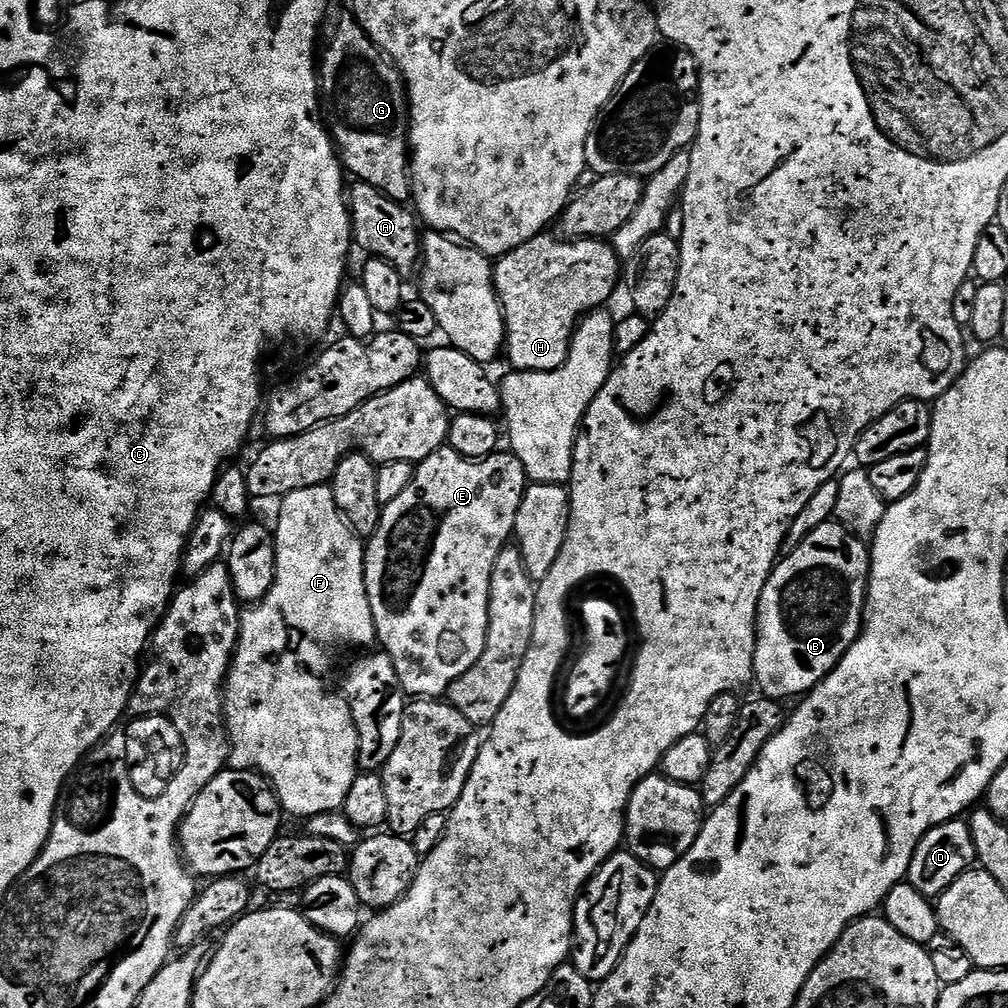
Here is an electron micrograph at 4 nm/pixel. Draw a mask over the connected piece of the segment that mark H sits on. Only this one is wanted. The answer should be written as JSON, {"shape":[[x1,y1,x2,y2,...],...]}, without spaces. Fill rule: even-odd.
{"shape":[[549,234,535,236,522,246,499,257,494,264,496,294,504,312,504,346,506,357,517,372,558,370,570,354,572,339,580,321,590,312,603,309,616,292,616,279,622,276,622,258,604,238,580,238,559,244]]}

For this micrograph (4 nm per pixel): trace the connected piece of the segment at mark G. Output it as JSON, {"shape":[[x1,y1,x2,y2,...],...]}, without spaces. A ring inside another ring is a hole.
{"shape":[[351,15,344,16,332,28,332,33,328,36,328,45,323,45,322,55,318,60,318,79,320,82,320,95,322,97,323,107,327,112,327,126,332,133,333,140,336,141,336,147,340,153,341,161,349,173,356,175,355,179,362,184,369,184,382,194,401,202,407,201,412,195,412,174,410,171,410,109,408,107,408,86,404,83,404,75,400,73,399,68,393,64,392,59,384,54,379,46,368,37,362,30,362,26]]}

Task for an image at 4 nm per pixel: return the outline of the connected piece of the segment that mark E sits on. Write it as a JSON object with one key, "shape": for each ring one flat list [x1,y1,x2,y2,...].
{"shape":[[447,446,440,448,434,454,430,454,425,460,416,464,416,473,410,482,410,486,406,486,406,490,402,490,402,494,398,494,398,498,394,498,394,502,383,505,380,513,380,525,376,527,376,532,367,541,364,549,364,581,366,582,366,594,370,598,370,610,374,614,374,626,376,627,376,638,379,647,388,655,390,662,394,666,394,670,398,670,398,682,404,687,405,693,412,698,440,698,448,691,458,678,462,678,462,674,466,674,466,670,470,670,470,666,474,666,474,662,478,662,478,658,482,658,482,650,486,646,486,634,488,633,488,603,490,602,490,574,494,570,494,562,498,558,498,554,513,539,516,530,516,515,518,514,518,506,524,497,524,490,528,487,530,481,528,475,524,472,522,462,518,462,518,458,512,455,508,450,497,450,491,456,487,456,485,460,468,460,462,454,458,454,454,449]]}

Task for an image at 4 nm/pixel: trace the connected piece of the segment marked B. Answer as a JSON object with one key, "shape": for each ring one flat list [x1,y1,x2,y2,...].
{"shape":[[829,522,818,526,818,530,814,530,814,534,810,534,802,542,802,546,795,548,793,552,787,553,773,568,770,578,766,582,766,586,762,590,762,598,758,606,758,614,756,615,756,653,754,654,754,684,761,688,765,697,787,701,787,696,803,697,805,694,817,688,822,681,829,676,834,670,834,666,838,666,838,662,846,654,846,650,850,650,850,646,860,636,860,627,864,624,864,603,868,597,868,571,872,565,870,559,870,548,865,541,858,539,854,534,847,532,844,527,835,522]]}

